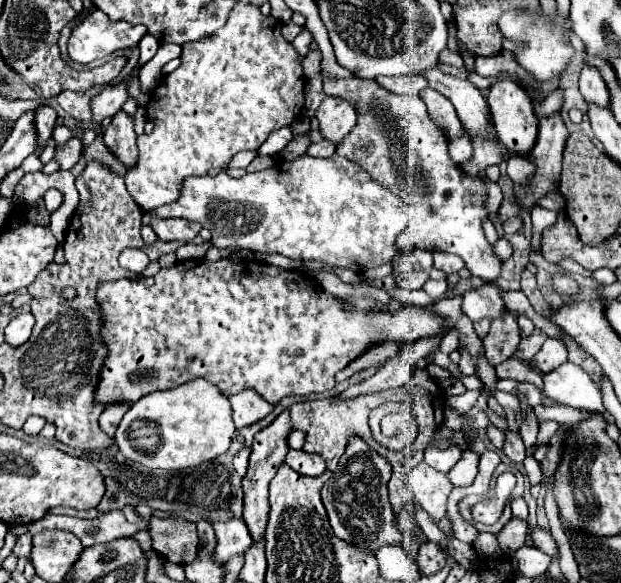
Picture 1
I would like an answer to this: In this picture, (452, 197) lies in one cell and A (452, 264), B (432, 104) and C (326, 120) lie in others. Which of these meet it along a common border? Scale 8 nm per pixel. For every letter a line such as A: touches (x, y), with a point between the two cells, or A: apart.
A: touches (451, 253)
B: touches (432, 119)
C: touches (355, 109)

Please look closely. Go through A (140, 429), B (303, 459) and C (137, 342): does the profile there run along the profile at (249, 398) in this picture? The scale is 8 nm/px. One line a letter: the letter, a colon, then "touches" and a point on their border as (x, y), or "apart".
A: touches (231, 413)
B: apart
C: touches (256, 392)

